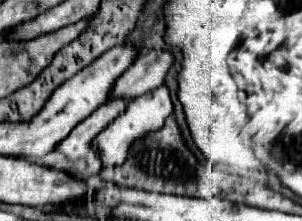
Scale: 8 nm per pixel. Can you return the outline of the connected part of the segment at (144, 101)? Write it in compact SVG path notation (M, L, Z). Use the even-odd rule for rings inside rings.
M161 85L159 89L153 89L151 93L145 93L141 97L135 97L127 111L117 117L97 139L97 147L99 147L99 153L103 157L103 165L121 165L127 157L127 149L129 145L139 139L139 137L145 137L149 131L157 131L163 127L163 121L173 113L173 103L167 105L167 95L169 95L169 87L167 85Z

